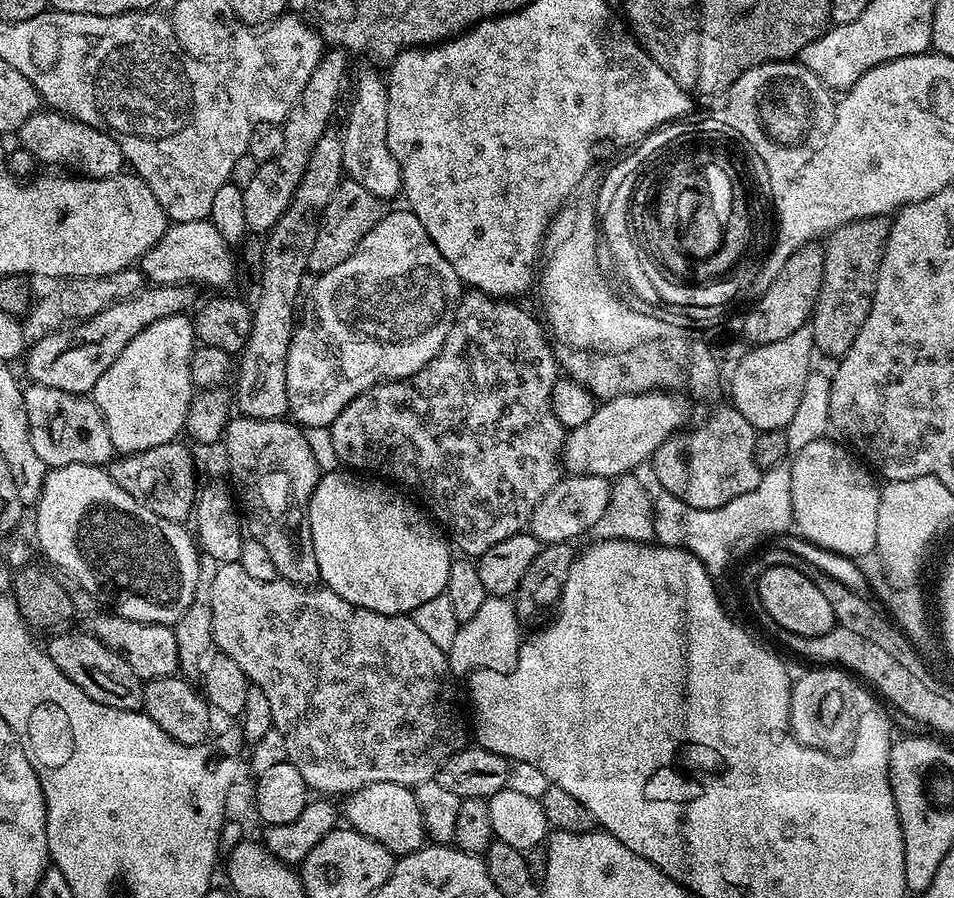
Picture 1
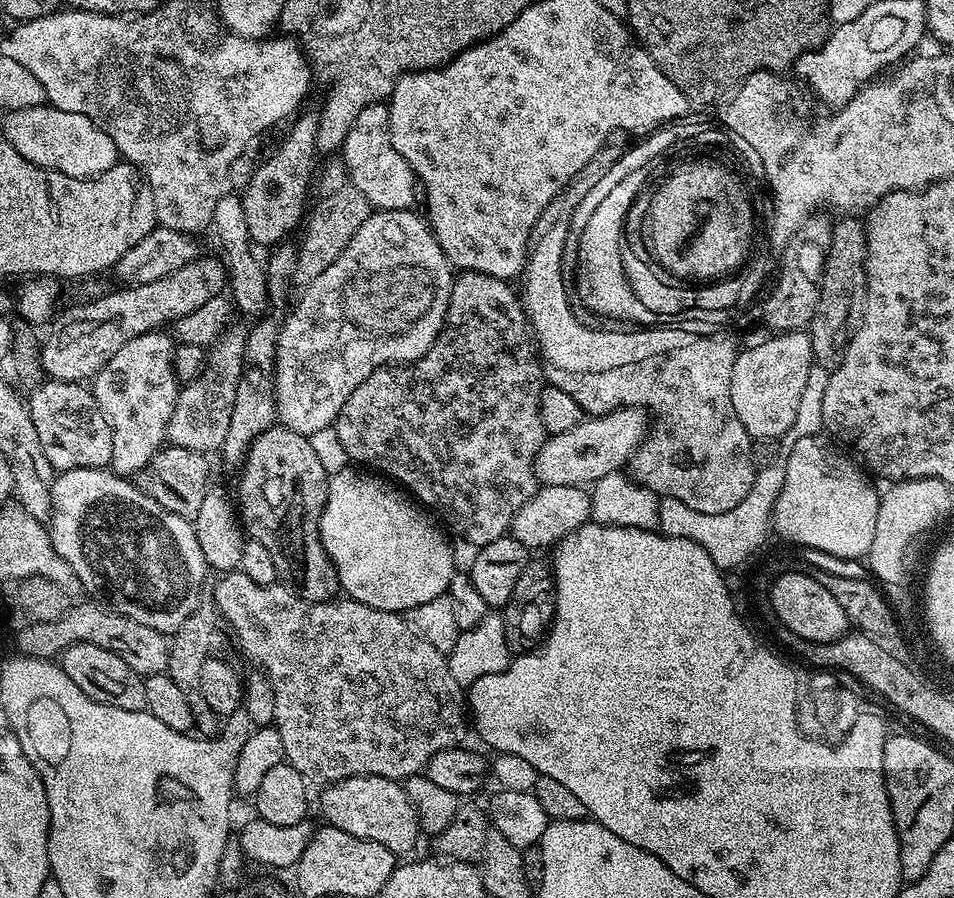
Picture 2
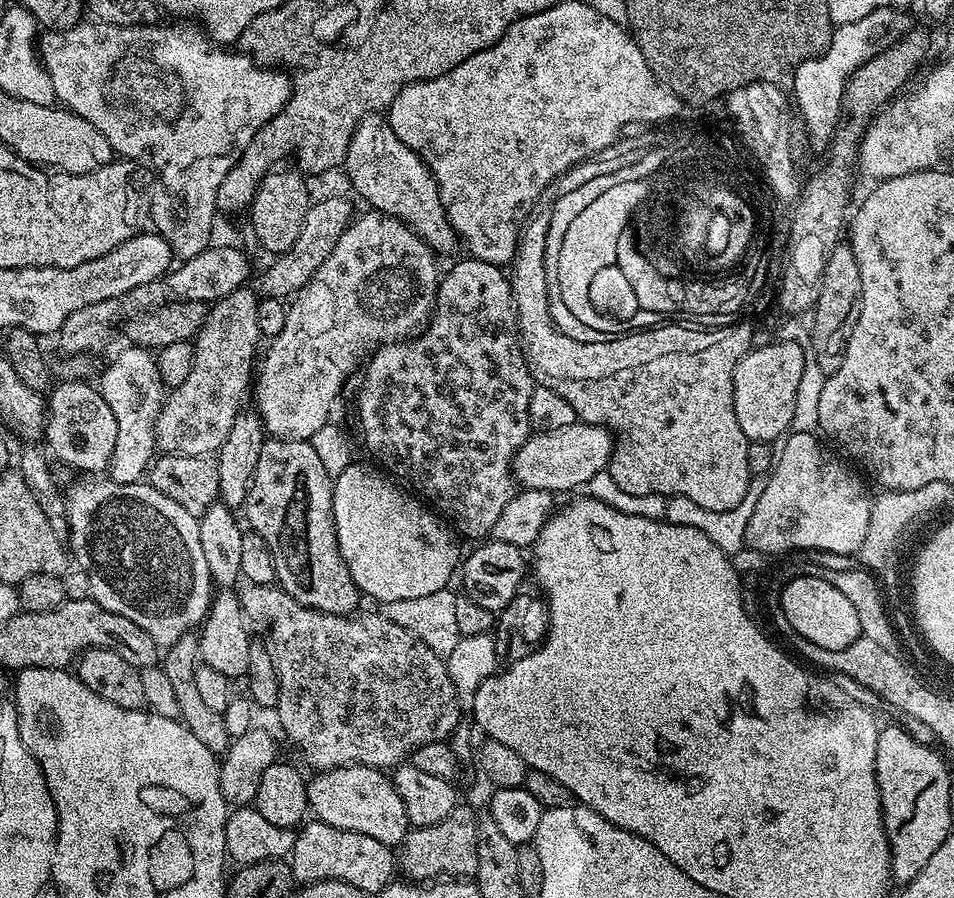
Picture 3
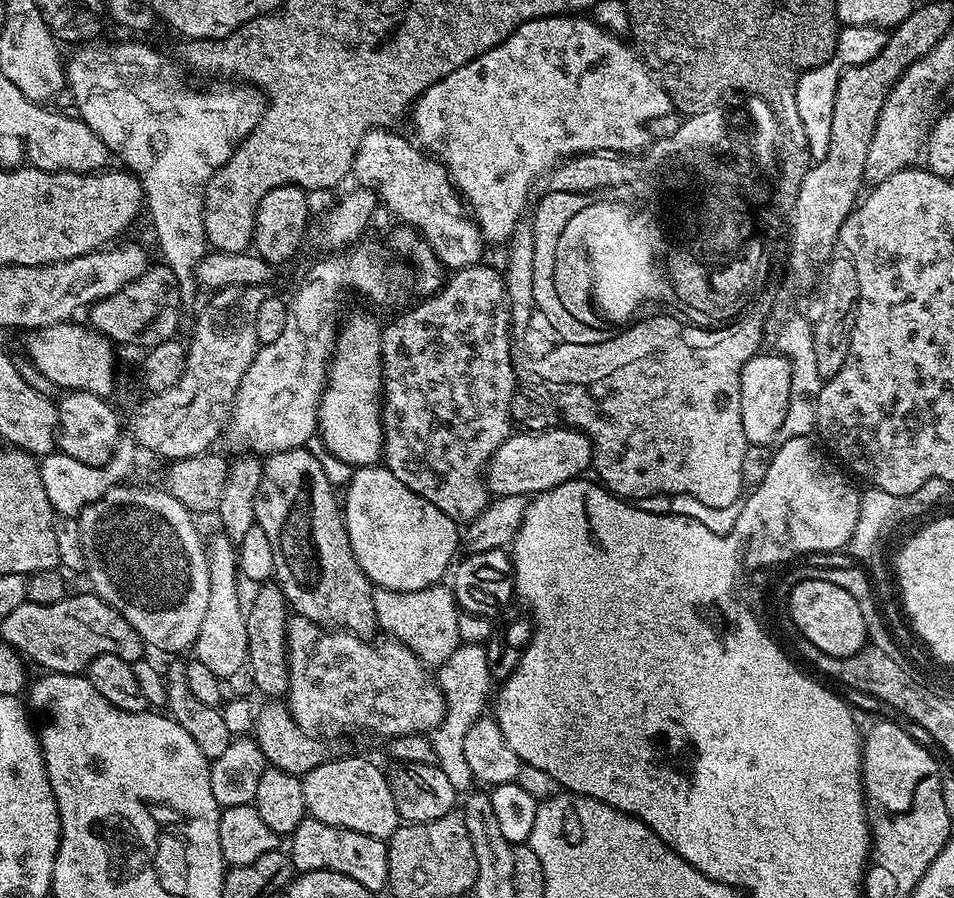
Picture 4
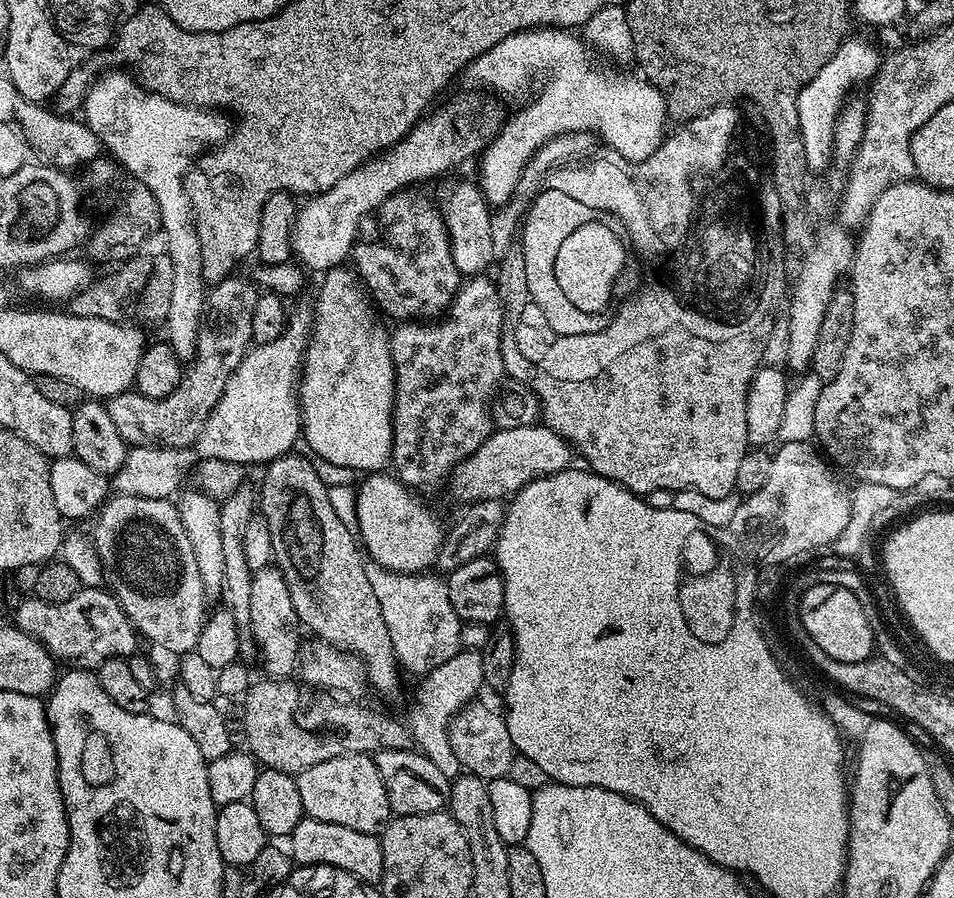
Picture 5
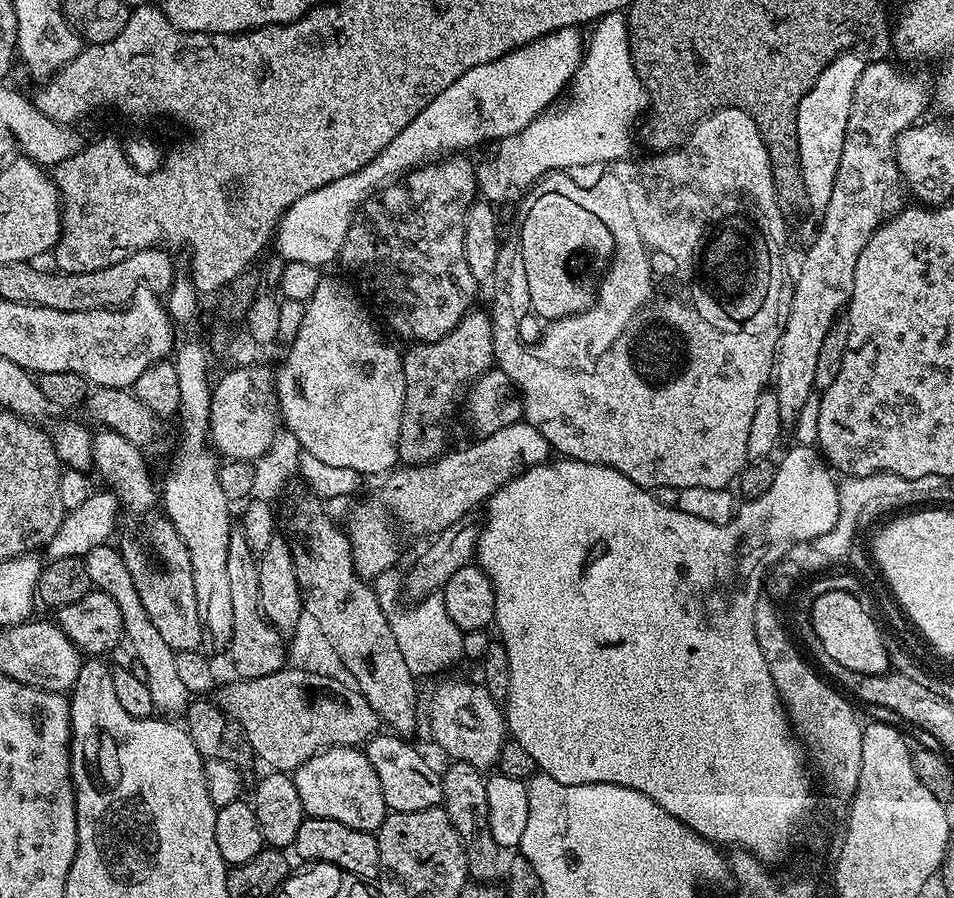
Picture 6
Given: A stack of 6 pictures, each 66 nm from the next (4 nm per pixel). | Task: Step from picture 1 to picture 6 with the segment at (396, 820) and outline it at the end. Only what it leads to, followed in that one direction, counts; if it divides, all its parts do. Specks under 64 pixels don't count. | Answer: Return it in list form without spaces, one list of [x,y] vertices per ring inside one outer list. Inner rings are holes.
[[[359,747],[325,748],[297,768],[294,779],[298,798],[302,798],[302,806],[309,817],[342,822],[342,826],[374,834],[390,811],[382,798],[382,782],[378,782],[374,766],[370,766],[367,754]]]

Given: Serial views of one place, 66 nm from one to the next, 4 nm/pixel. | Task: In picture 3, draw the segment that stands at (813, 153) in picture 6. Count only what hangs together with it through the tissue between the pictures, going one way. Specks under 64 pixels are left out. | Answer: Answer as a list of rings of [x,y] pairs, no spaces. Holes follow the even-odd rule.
[[[883,8],[866,14],[866,18],[858,18],[858,22],[846,22],[839,25],[832,33],[830,46],[821,56],[810,58],[796,67],[796,71],[790,77],[790,83],[792,83],[790,92],[794,97],[795,107],[802,117],[807,139],[809,136],[814,143],[822,144],[822,146],[829,143],[842,119],[841,104],[848,77],[852,76],[856,68],[866,63],[880,49],[890,44],[888,35],[891,32],[899,33],[901,30],[913,27],[914,23],[908,15],[907,11],[899,8]]]

